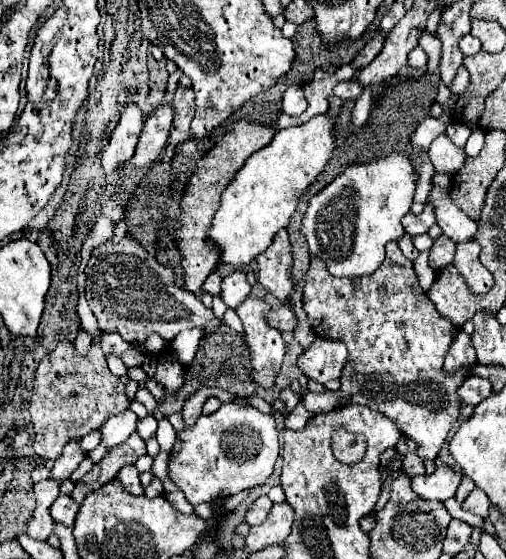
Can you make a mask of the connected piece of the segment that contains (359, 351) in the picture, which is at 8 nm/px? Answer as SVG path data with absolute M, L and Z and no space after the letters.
M389 241L385 261L379 265L379 269L377 269L375 273L365 275L365 277L333 277L333 275L329 275L329 271L325 269L325 263L323 263L319 257L311 257L311 267L309 267L307 277L305 277L305 293L303 293L303 297L305 297L305 311L307 311L307 315L309 315L309 321L311 321L313 329L315 329L315 333L321 335L321 337L329 337L329 339L343 341L345 347L349 349L349 363L345 365L343 375L341 375L341 389L339 389L339 391L327 391L325 395L321 395L321 393L307 393L307 395L303 395L303 405L305 405L305 409L307 409L311 415L329 413L329 411L333 411L337 405L347 405L347 403L359 403L359 405L367 405L367 407L371 407L371 409L377 409L377 411L385 413L389 419L393 419L393 421L399 425L401 433L407 435L407 437L411 437L411 439L419 445L417 455L425 461L425 465L435 465L437 451L441 449L441 445L443 445L447 433L451 431L453 423L455 423L457 417L459 417L459 407L461 407L461 403L459 403L459 397L457 397L457 387L459 387L461 381L467 377L467 373L465 373L465 371L463 371L463 373L455 373L455 375L443 373L441 365L443 365L445 353L447 353L447 349L449 349L449 345L451 345L451 341L453 341L453 333L455 333L457 329L455 329L445 317L441 317L441 315L435 311L435 307L433 307L433 303L429 301L427 293L419 287L417 275L415 275L415 271L413 271L413 263L401 253L397 241Z

